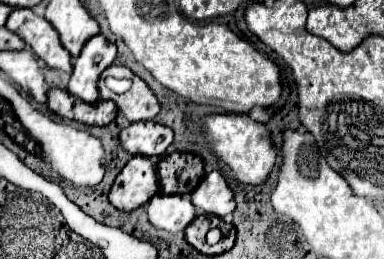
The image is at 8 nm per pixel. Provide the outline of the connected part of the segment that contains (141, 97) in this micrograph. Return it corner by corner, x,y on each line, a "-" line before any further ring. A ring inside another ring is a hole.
112,63
102,75
100,75
100,97
104,101
114,101
116,107
126,115
126,119
130,123
134,121
146,121
146,119
152,119
158,111
160,111
160,103
156,99
156,95
150,91
150,87
146,85
146,81
142,77
138,77
136,73
132,73
128,67
124,65
116,65
-
104,77
128,77
134,81
132,89
126,91
124,95
116,95
112,93
106,85
104,85

